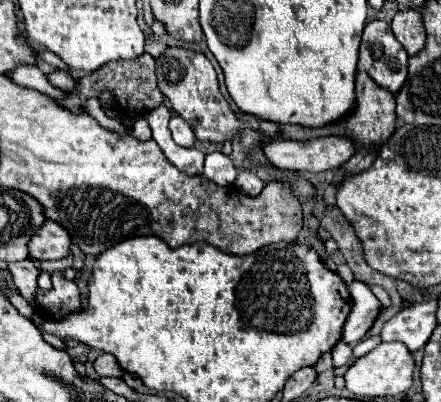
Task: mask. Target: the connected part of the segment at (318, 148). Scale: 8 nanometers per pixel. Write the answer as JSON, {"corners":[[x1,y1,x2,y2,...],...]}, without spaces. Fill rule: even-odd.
{"corners":[[315,138,315,140,273,140,261,148,263,156,269,164,283,170,307,170,307,172,323,172,331,168,339,168,353,156,355,144,349,138]]}

